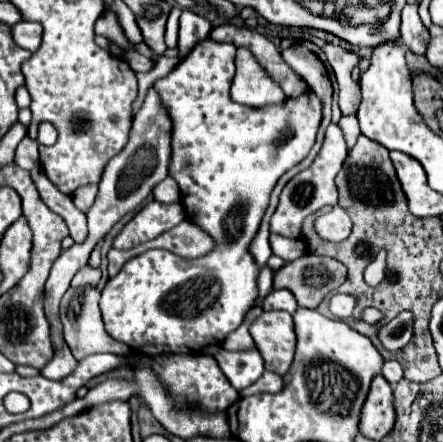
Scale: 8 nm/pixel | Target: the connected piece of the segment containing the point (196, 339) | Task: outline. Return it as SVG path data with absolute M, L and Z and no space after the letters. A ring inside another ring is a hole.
M199 41L167 77L157 79L153 85L171 117L169 175L179 183L181 201L189 219L211 235L217 249L199 259L183 259L163 249L145 251L129 259L123 269L107 281L101 295L105 329L117 341L149 357L161 353L199 353L213 341L223 343L223 339L243 323L247 311L255 307L259 297L255 273L259 273L259 267L247 251L249 241L259 229L277 179L305 159L321 123L321 101L309 91L281 105L271 105L269 109L249 109L233 103L229 87L235 73L235 51L237 47L231 43Z

